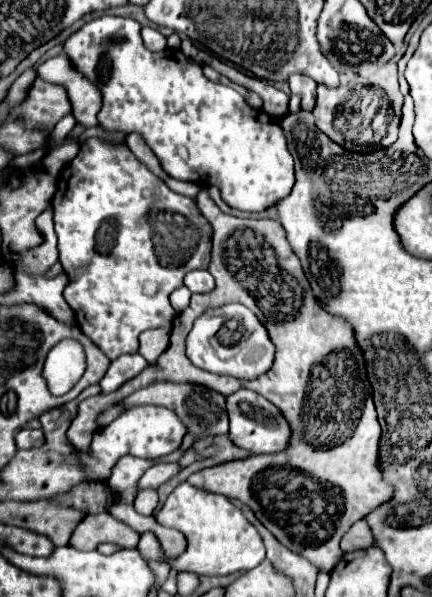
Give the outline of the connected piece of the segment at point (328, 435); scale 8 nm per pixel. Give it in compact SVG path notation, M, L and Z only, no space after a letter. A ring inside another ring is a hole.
M205 186L197 194L197 206L213 226L213 252L209 264L209 272L215 278L213 292L191 296L191 304L173 320L169 348L155 364L149 364L141 374L115 392L97 394L81 402L77 416L69 426L69 442L81 450L89 448L91 436L97 430L97 416L153 382L195 382L221 394L231 394L241 388L255 390L273 402L289 420L293 428L289 448L277 454L259 454L205 468L197 474L197 488L241 500L281 544L311 560L319 570L331 572L343 556L339 540L351 524L393 498L393 484L385 480L381 466L377 464L381 426L363 352L357 346L349 322L319 306L301 262L293 248L289 248L285 230L277 220L229 216L219 210ZM229 302L241 302L251 308L261 324L267 330L273 330L273 342L277 344L273 368L249 382L205 372L193 366L185 356L185 338L195 318L207 308L219 308ZM311 368L317 368L317 374L313 374ZM293 470L307 472L313 478L293 478Z

